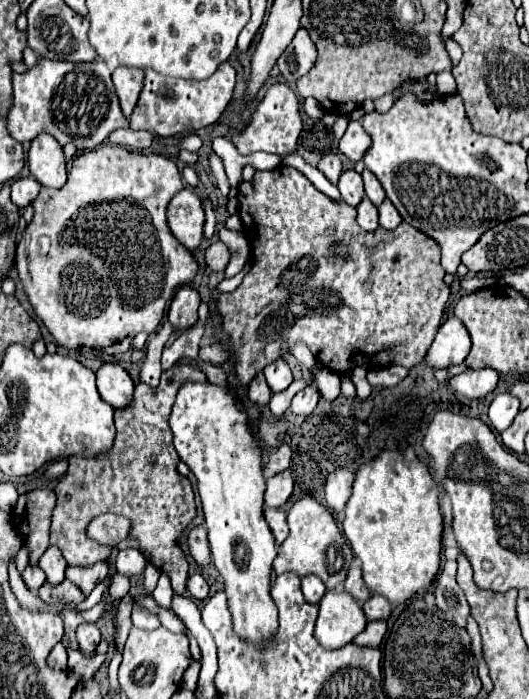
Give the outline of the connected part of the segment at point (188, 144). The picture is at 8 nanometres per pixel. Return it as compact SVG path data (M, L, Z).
M196 133L188 134L178 140L178 147L180 149L188 150L191 152L198 152L202 146L201 138Z

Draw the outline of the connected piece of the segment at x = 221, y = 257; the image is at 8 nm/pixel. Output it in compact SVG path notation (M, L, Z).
M221 241L211 243L211 245L207 247L207 251L205 251L205 263L207 263L209 269L213 269L213 271L223 271L223 269L227 267L229 257L231 257L231 253L229 253L227 245L221 243Z

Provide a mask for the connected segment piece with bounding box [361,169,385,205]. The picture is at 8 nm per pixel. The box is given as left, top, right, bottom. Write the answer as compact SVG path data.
M365 169L361 175L365 181L365 195L371 199L373 205L381 205L385 199L385 189L381 189L381 183L377 181L377 177L369 169Z

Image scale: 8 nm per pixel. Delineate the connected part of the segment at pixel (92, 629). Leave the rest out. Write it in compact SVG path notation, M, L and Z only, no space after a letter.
M83 623L77 627L77 641L79 641L79 649L85 653L85 655L93 655L95 647L99 645L101 641L101 633L97 629L97 625L93 623Z

